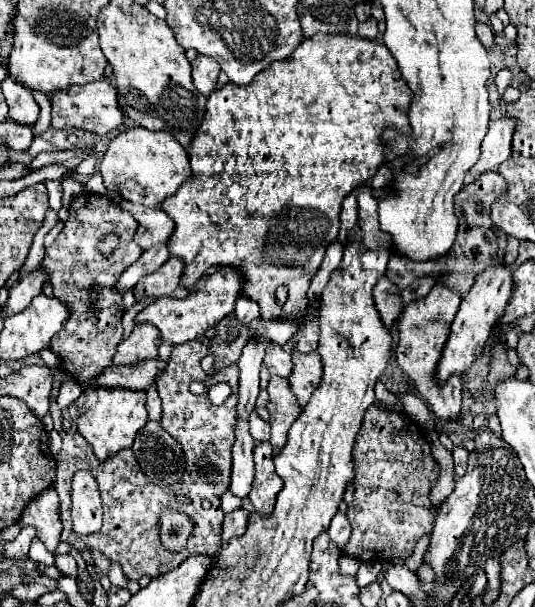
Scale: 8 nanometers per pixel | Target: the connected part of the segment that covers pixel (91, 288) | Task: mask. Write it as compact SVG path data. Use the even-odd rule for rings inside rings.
M81 193L71 201L69 219L65 221L63 231L59 233L55 243L45 249L43 269L49 275L53 293L55 297L67 301L73 309L67 327L63 327L63 331L59 331L55 339L51 339L51 349L59 353L59 357L63 359L63 369L73 377L95 377L99 371L111 365L111 357L121 343L123 301L121 295L115 295L113 285L115 279L143 253L143 249L133 243L135 227L135 219L115 201L103 195ZM111 233L119 237L119 245L109 257L105 257L95 245ZM77 285L79 289L73 289Z

